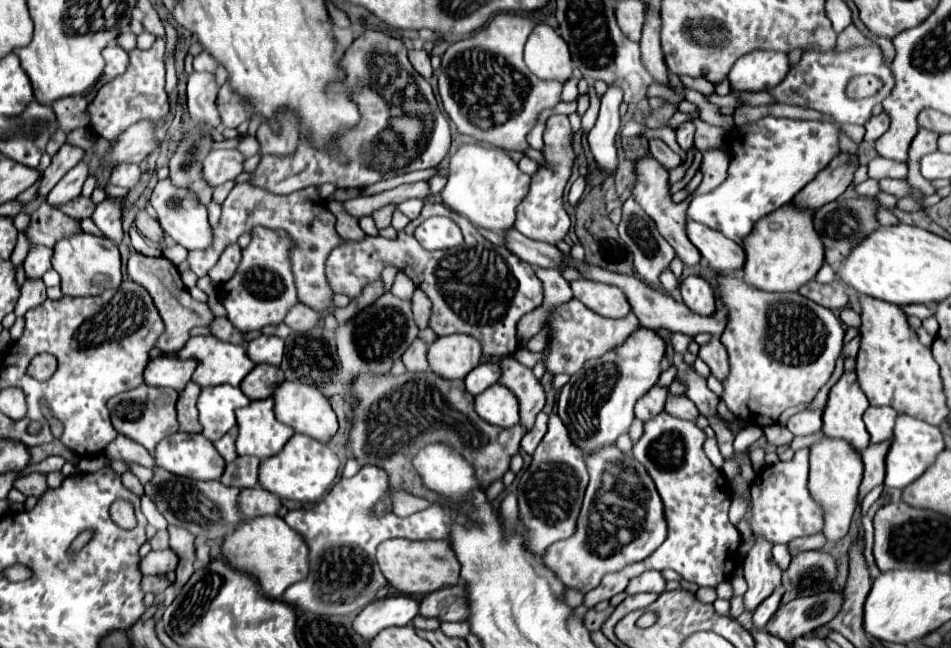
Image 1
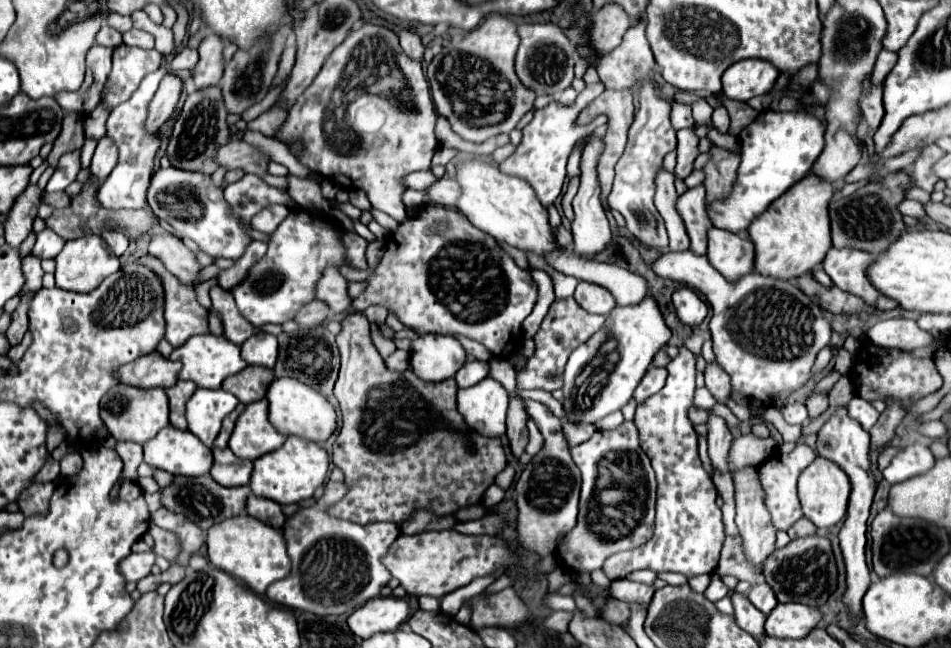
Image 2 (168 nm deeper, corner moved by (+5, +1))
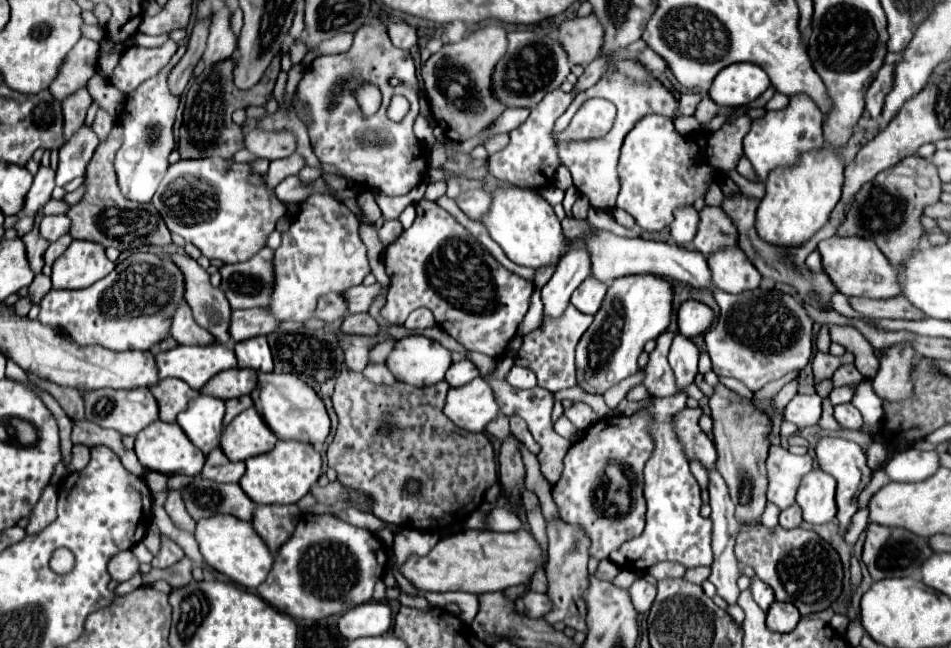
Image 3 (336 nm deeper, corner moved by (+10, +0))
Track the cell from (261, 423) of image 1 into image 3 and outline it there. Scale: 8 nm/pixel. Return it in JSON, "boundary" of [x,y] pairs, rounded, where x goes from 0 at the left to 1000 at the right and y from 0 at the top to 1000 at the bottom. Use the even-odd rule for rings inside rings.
{"boundary":[[[268,630],[253,636],[234,667],[232,694],[245,713],[260,710],[270,701],[283,698],[291,682],[291,673],[283,664],[279,648]]]}

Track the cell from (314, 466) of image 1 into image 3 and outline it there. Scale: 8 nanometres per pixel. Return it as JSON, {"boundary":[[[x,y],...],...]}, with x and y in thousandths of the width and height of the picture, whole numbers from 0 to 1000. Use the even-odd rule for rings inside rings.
{"boundary":[[[293,679],[287,698],[279,704],[266,704],[260,713],[260,725],[251,741],[251,750],[268,778],[310,778],[317,772],[338,731],[338,704],[335,698],[321,682]]]}

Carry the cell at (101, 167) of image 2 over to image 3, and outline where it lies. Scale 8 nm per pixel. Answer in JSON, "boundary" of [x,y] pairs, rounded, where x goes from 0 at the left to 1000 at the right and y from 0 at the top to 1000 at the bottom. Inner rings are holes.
{"boundary":[[[108,167],[102,170],[100,188],[98,188],[98,201],[100,201],[100,207],[104,210],[104,216],[110,216],[110,210],[113,210],[113,207],[117,204],[117,198],[119,198],[119,188],[121,188],[121,182],[119,182],[115,173],[110,173]]]}

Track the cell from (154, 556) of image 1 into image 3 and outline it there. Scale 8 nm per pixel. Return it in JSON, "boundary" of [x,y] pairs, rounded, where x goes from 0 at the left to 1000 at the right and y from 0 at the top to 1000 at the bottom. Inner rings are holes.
{"boundary":[[[131,849],[131,852],[121,855],[115,864],[113,880],[115,880],[115,886],[117,886],[119,895],[131,898],[131,895],[136,895],[138,889],[142,889],[146,883],[146,867],[144,867],[144,861],[140,858],[138,849]]]}

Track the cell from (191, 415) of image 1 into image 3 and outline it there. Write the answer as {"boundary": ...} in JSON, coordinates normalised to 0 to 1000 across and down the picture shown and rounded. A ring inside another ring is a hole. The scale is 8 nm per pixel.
{"boundary":[[[188,583],[167,586],[165,593],[157,596],[157,602],[167,620],[167,648],[171,651],[184,651],[186,639],[197,630],[199,617],[209,611],[207,602],[199,599],[199,593],[190,590]]]}

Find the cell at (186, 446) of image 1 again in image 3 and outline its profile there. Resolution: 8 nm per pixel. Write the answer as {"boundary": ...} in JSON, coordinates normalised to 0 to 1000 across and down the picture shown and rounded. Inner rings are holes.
{"boundary":[[[163,648],[157,660],[150,660],[150,667],[146,667],[142,676],[144,676],[142,701],[146,713],[157,725],[171,728],[171,731],[207,735],[216,716],[216,701],[209,691],[205,691],[203,682],[199,682],[199,676],[195,673],[195,667],[190,667],[190,657],[186,651],[174,654],[169,648]]]}

